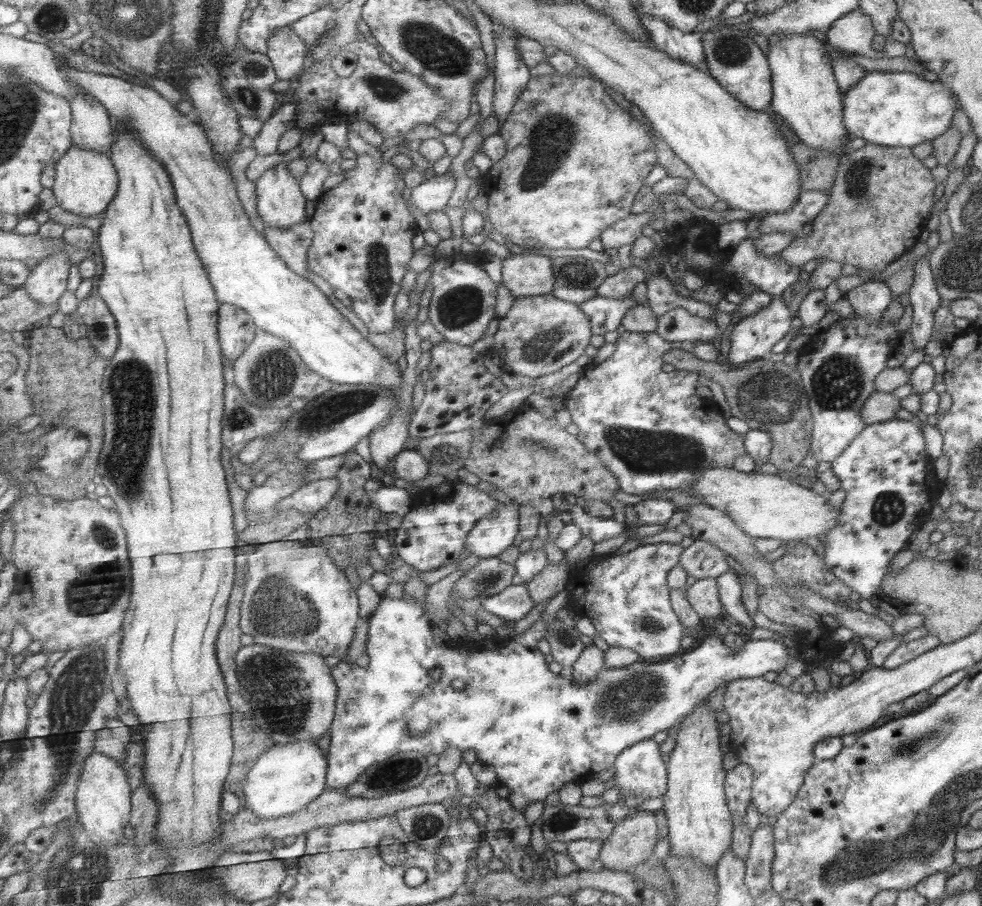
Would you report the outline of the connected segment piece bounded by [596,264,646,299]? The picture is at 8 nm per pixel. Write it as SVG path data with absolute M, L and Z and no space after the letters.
M634 264L626 270L620 270L614 276L608 276L603 284L596 288L596 296L624 299L631 294L638 283L645 282L646 272Z

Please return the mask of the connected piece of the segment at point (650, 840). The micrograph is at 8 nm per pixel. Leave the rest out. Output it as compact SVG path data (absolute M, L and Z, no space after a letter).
M655 812L631 813L617 824L600 848L602 868L630 872L646 859L655 858L654 846L658 842Z

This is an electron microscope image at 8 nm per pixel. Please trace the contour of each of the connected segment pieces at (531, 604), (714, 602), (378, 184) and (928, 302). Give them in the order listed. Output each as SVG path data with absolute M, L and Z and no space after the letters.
M512 585L500 594L488 597L482 602L482 606L506 621L524 620L534 608L537 602L534 600L529 585Z
M714 578L696 579L688 587L688 602L701 618L720 617L724 612L717 580Z
M345 119L350 128L350 148L358 154L354 170L344 171L341 167L341 160L338 158L338 146L334 148L332 142L326 140L320 150L320 160L332 164L332 172L344 173L345 179L336 187L328 190L321 196L319 208L312 216L313 230L316 238L315 244L310 249L311 269L323 277L335 289L349 295L354 304L353 310L361 318L374 338L379 334L389 334L398 325L396 314L396 300L402 292L402 282L412 270L412 263L417 252L414 248L414 238L420 233L420 226L416 216L410 212L404 190L406 178L404 169L392 164L391 161L384 161L384 152L380 147L370 144L364 137L353 130L352 120Z
M923 257L915 265L914 283L907 292L913 308L913 319L909 328L912 344L917 352L923 352L933 336L934 310L940 307L941 296L928 260Z

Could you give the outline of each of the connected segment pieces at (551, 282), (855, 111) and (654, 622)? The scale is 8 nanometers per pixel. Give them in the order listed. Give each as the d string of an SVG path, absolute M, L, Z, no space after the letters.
M512 254L504 261L503 277L516 298L552 294L557 288L555 260L540 254Z
M866 72L843 93L842 121L848 132L880 146L916 146L938 138L961 106L950 86L928 81L912 72Z
M670 542L646 544L627 553L607 556L596 565L590 565L590 561L578 564L576 576L567 588L572 596L570 609L580 617L589 618L597 634L606 640L609 646L630 648L640 655L641 660L649 663L671 657L680 650L685 626L672 608L667 576L672 566L679 564L684 549L684 546Z

